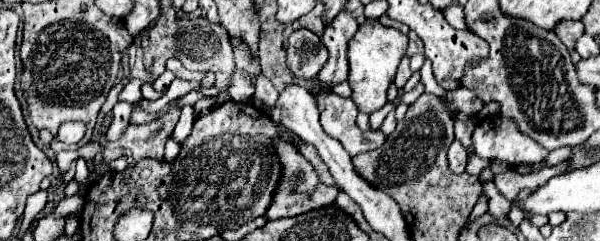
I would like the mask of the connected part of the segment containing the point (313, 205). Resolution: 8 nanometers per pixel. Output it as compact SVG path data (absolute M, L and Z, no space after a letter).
M281 138L273 140L273 142L275 142L277 158L281 162L281 178L279 178L279 184L277 184L277 188L273 192L271 206L269 206L267 214L265 214L269 220L299 216L299 214L305 214L305 212L311 212L311 210L317 210L317 208L321 208L325 204L335 202L335 196L337 196L339 188L323 184L319 180L315 168L309 164L309 160L305 156L301 156L301 152L297 152L297 148L293 144L287 144Z

